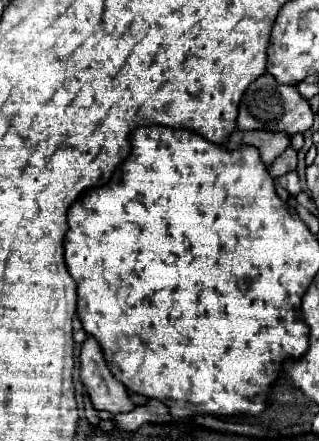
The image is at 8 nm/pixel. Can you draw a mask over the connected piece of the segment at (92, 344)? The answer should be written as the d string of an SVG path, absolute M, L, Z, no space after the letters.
M88 336L86 342L82 344L80 380L96 410L120 414L120 412L130 412L136 408L128 390L108 370L102 358L102 350L92 336Z

